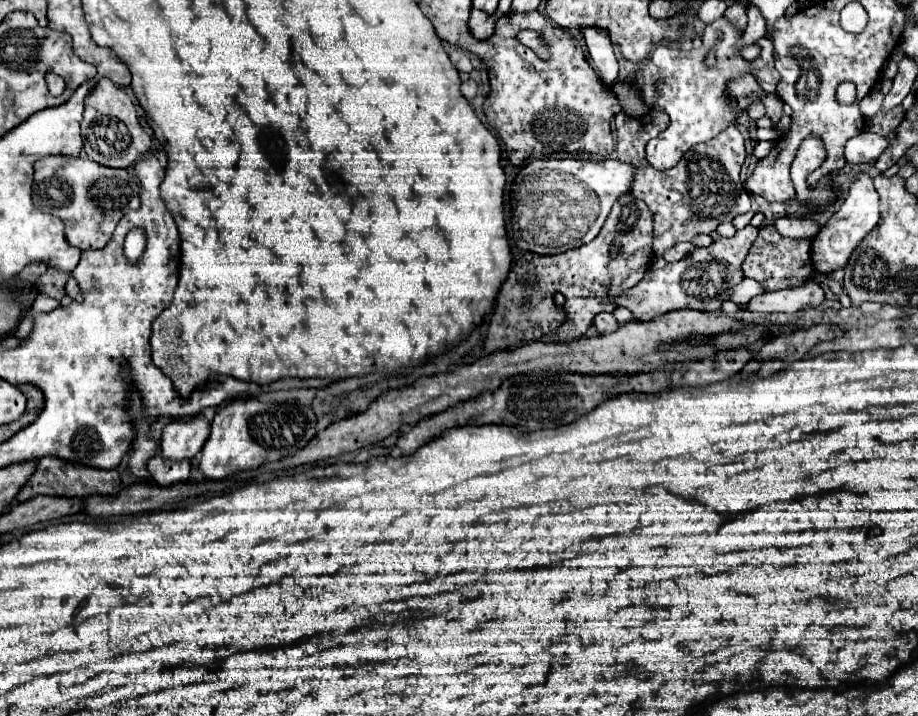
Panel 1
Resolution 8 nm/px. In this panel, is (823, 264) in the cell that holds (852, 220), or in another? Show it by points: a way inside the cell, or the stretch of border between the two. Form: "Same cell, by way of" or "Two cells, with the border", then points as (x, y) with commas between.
Same cell, by way of (837, 225), (825, 239), (831, 265), (824, 265)

